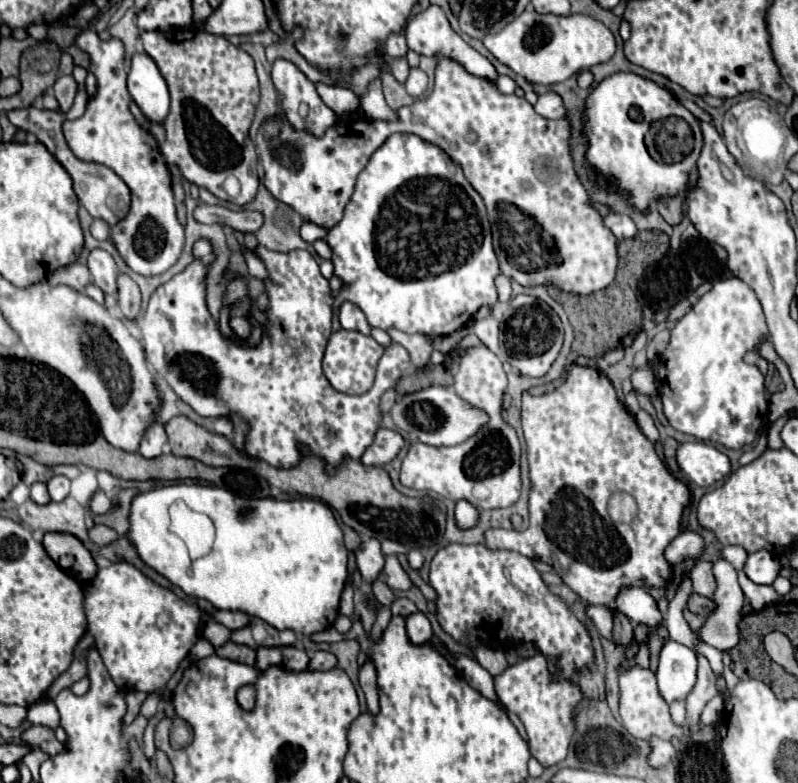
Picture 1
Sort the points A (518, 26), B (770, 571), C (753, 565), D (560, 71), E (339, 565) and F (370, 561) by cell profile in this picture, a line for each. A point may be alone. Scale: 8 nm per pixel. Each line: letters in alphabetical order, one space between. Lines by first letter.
A D
B C
E
F

